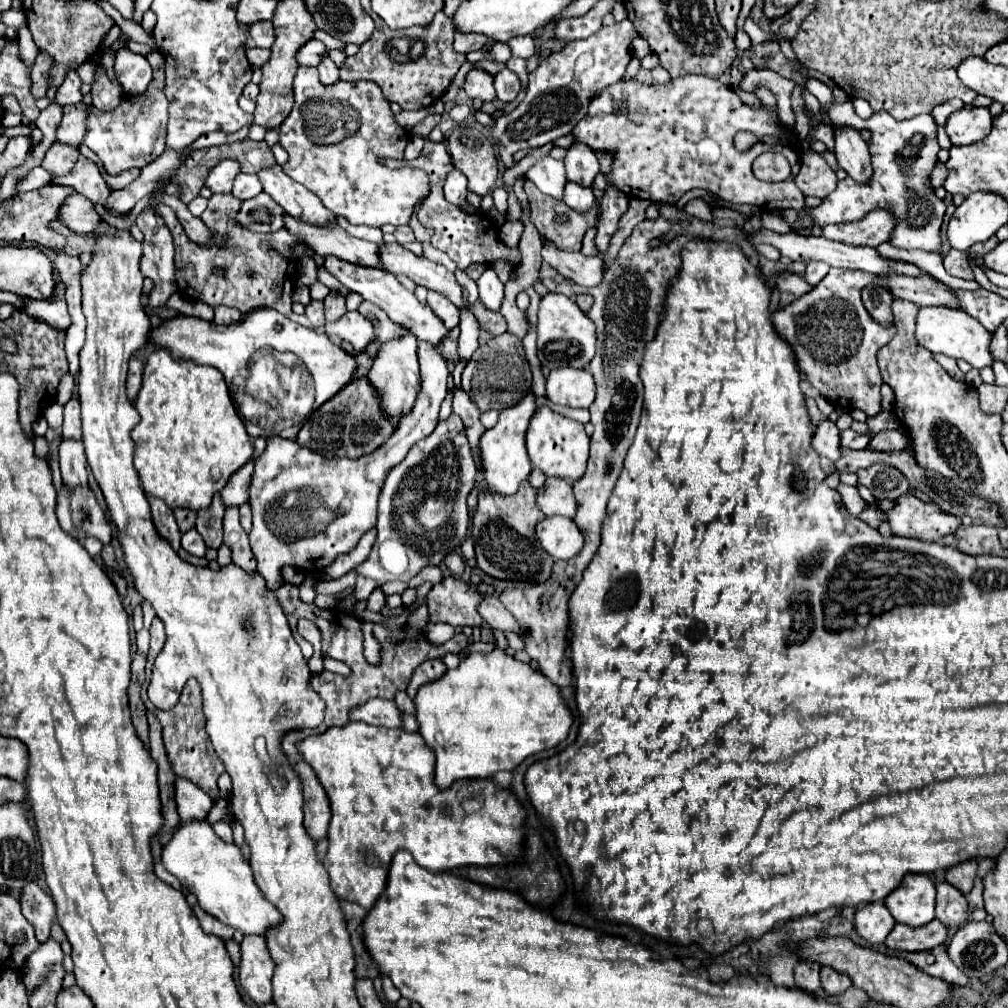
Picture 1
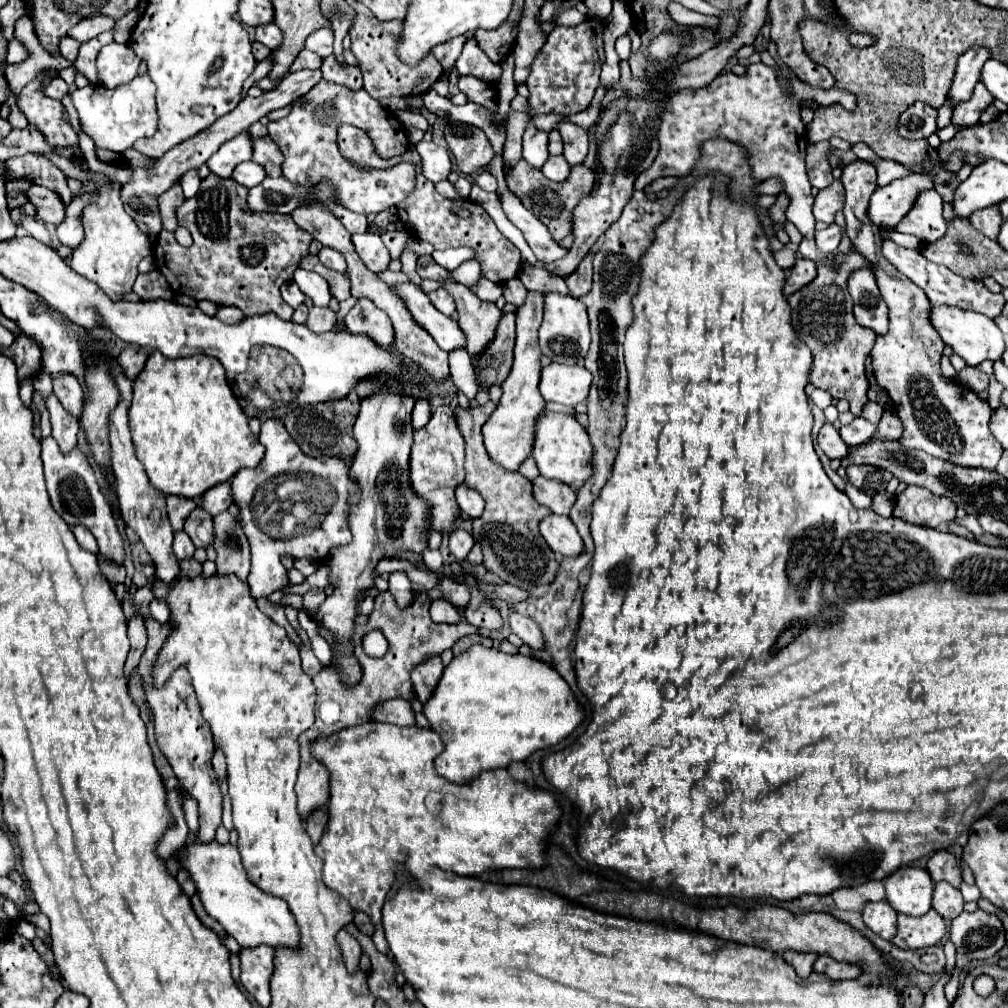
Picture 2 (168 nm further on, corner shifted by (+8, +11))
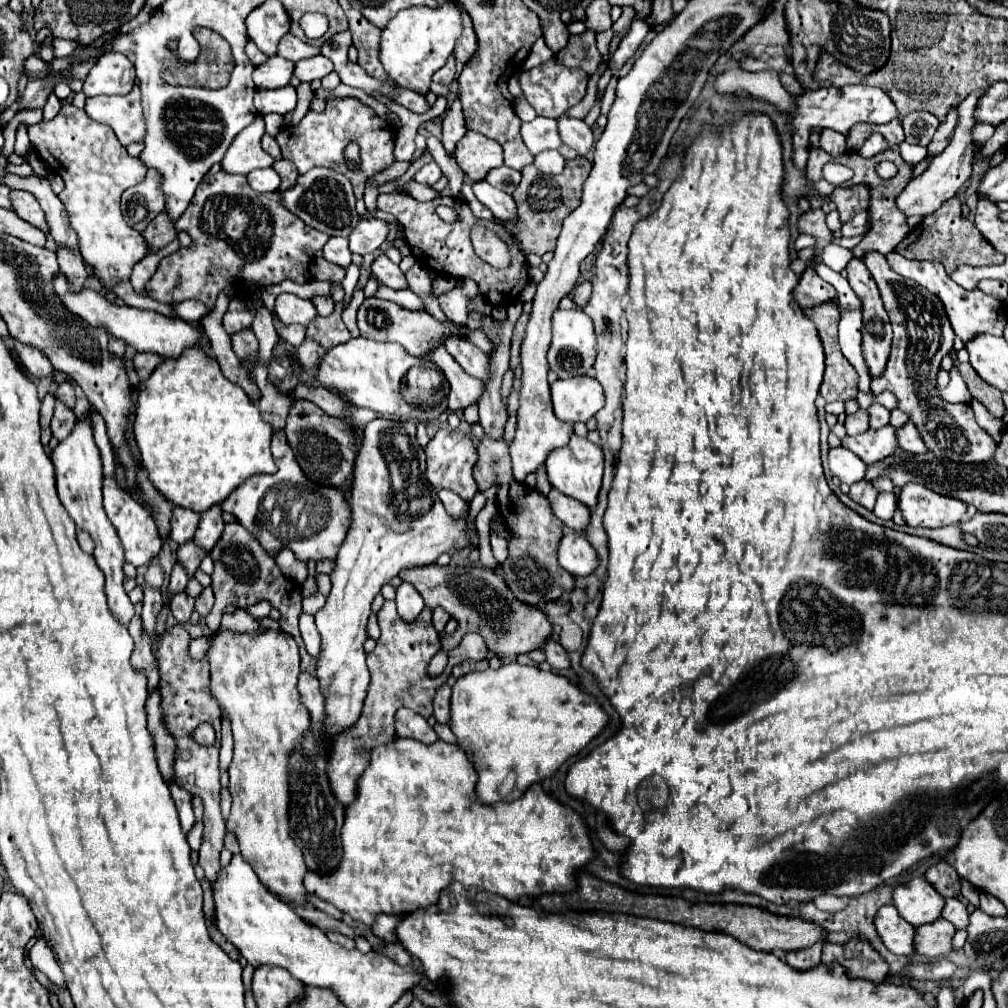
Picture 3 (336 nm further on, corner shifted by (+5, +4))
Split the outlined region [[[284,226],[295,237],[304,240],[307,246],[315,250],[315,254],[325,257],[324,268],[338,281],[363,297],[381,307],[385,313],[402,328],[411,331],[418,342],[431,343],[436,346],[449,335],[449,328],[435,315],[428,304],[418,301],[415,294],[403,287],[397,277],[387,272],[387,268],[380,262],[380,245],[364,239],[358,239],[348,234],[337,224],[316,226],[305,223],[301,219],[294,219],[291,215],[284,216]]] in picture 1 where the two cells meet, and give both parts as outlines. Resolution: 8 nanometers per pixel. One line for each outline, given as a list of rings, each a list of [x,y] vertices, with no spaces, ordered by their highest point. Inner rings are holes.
[[[285,215],[284,226],[292,235],[304,240],[317,255],[333,256],[347,263],[387,272],[387,268],[380,262],[378,243],[358,239],[337,224],[316,226]]]
[[[333,256],[324,257],[324,268],[328,273],[336,277],[351,292],[361,295],[363,300],[371,301],[371,303],[381,307],[394,323],[411,331],[411,334],[417,338],[418,342],[431,343],[438,346],[449,335],[450,329],[435,315],[431,307],[426,303],[422,303],[422,301],[418,301],[415,294],[403,287],[397,277],[392,275],[391,272],[361,267],[361,265],[347,263],[347,261],[341,261],[341,259]]]

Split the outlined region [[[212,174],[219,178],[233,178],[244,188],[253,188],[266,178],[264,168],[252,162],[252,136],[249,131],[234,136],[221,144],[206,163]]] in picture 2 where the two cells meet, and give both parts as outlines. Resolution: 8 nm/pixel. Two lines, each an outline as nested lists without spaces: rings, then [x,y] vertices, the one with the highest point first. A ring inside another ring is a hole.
[[[249,131],[221,144],[206,165],[210,172],[219,178],[230,178],[235,167],[247,160],[252,160],[252,136]]]
[[[247,160],[235,167],[230,178],[233,178],[236,184],[249,189],[253,188],[256,184],[260,184],[266,176],[267,173],[265,173],[264,168],[260,164]]]

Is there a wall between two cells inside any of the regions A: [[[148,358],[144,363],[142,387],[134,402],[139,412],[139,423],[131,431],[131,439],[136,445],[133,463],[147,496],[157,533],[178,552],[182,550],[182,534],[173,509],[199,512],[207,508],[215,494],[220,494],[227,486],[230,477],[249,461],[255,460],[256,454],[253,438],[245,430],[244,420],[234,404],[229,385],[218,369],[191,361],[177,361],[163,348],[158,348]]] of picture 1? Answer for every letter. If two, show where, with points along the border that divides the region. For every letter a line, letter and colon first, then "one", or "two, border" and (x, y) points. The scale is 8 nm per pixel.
A: two, border (146, 494), (162, 499), (172, 509)

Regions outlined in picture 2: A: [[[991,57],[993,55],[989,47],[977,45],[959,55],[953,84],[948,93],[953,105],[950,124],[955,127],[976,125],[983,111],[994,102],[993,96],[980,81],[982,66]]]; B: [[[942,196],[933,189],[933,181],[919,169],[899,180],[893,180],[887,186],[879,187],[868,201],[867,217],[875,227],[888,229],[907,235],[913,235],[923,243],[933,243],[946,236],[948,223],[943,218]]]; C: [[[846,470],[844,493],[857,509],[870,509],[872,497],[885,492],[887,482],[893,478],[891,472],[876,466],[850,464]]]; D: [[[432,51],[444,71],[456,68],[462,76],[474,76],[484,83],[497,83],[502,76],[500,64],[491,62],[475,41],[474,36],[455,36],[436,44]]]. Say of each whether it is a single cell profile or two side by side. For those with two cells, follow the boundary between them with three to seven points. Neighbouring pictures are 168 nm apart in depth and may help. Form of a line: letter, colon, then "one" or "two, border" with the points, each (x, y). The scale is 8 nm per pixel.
A: two, border (980, 81), (968, 98), (957, 102), (953, 106)
B: two, border (932, 189), (922, 190), (915, 197), (909, 209), (894, 226), (894, 229)
C: two, border (848, 478), (856, 488), (872, 496)
D: two, border (469, 36), (454, 63), (454, 67)

